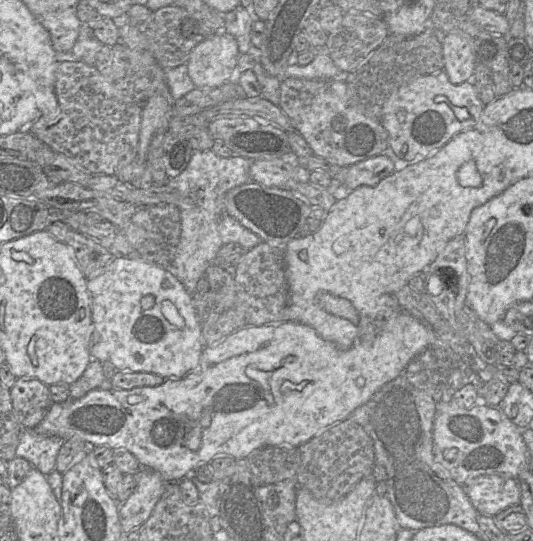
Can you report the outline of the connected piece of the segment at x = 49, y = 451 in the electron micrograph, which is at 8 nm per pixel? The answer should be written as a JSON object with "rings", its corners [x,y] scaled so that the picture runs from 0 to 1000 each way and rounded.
{"rings":[[[43,791],[30,843],[53,850],[64,865],[88,880],[105,867],[105,847],[122,813]]]}

